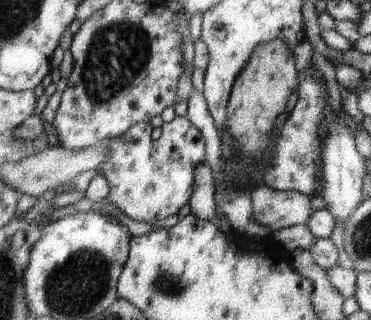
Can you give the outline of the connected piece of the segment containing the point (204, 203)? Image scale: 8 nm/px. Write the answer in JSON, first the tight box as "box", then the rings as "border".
{"box":[190,160,217,220],"border":[[[207,160],[196,167],[196,176],[194,176],[194,186],[190,197],[191,213],[199,217],[200,220],[216,220],[217,211],[214,201],[214,174],[212,167]]]}

